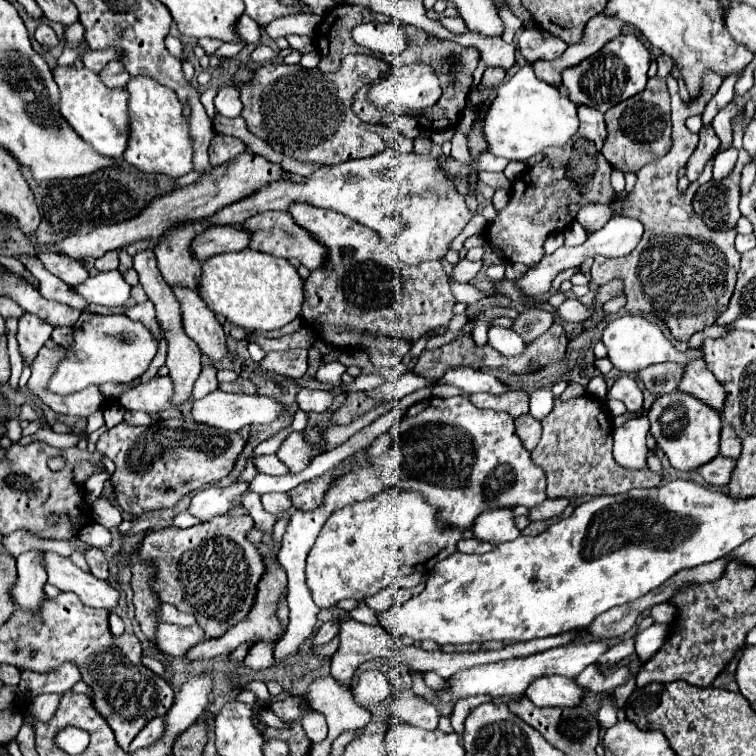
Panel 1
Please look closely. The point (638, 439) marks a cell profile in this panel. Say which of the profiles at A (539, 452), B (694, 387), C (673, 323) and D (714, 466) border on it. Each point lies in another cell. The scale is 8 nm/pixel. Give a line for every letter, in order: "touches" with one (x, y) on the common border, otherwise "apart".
A: touches (616, 461)
B: apart
C: apart
D: apart

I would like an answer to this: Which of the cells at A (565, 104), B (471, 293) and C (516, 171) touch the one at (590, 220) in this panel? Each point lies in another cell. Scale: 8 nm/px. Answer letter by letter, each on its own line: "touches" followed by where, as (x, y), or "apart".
A: apart
B: apart
C: apart

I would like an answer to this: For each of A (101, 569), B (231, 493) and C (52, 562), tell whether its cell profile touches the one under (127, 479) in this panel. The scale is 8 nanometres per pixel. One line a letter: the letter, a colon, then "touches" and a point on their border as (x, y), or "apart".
A: apart
B: touches (205, 488)
C: apart

